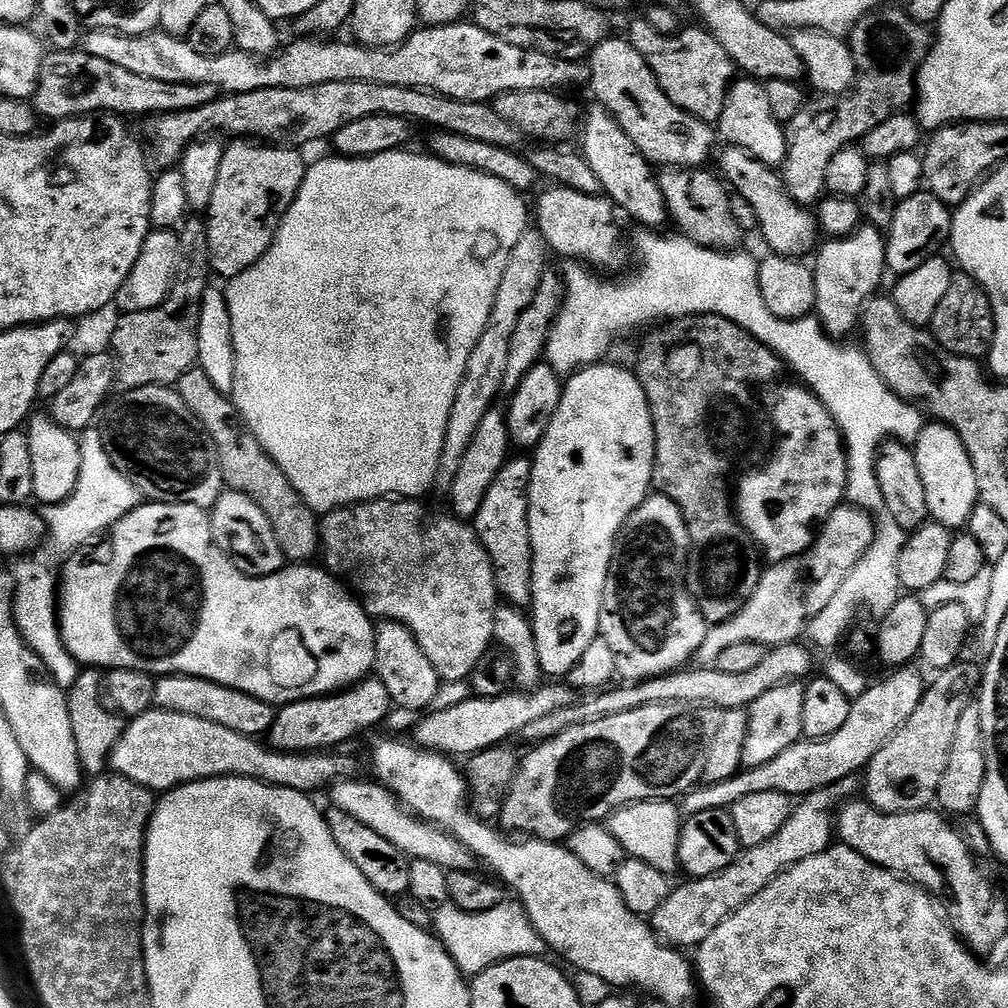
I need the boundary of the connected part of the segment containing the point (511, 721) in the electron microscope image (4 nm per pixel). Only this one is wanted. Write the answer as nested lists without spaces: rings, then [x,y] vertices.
[[[548,682],[535,690],[510,690],[505,696],[478,696],[458,702],[458,706],[452,706],[450,710],[429,711],[417,726],[414,740],[425,752],[438,752],[449,758],[467,758],[503,745],[507,736],[519,737],[530,722],[554,714],[572,703],[573,689],[564,682]]]

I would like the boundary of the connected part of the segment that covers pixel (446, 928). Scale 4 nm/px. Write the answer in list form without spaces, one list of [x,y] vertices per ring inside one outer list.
[[[505,902],[482,914],[466,914],[458,910],[458,906],[443,904],[434,912],[434,935],[444,945],[458,970],[468,978],[474,978],[503,960],[519,956],[543,957],[546,952],[544,940],[538,930],[534,930],[526,910],[518,902]]]

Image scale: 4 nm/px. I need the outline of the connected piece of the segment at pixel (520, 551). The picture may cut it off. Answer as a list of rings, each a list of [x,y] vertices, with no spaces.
[[[513,455],[504,463],[502,470],[498,470],[498,478],[494,478],[486,499],[482,502],[482,510],[474,518],[476,536],[492,563],[497,593],[507,603],[521,610],[527,609],[532,603],[532,543],[528,525],[528,482],[532,478],[532,460],[524,456],[527,455]]]

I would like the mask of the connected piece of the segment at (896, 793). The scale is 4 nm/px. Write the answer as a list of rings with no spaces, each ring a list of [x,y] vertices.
[[[961,662],[950,666],[945,672],[935,677],[936,681],[929,683],[924,689],[922,702],[918,702],[918,710],[910,714],[906,726],[895,732],[878,754],[874,754],[872,761],[862,773],[862,796],[872,807],[880,812],[890,814],[906,814],[907,812],[922,812],[931,809],[937,803],[938,785],[942,783],[942,773],[946,771],[946,762],[950,758],[950,746],[954,746],[954,733],[962,718],[962,710],[973,703],[982,679],[979,667]]]

